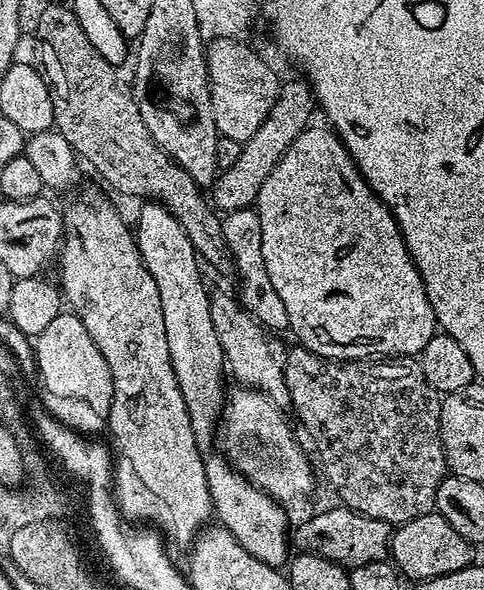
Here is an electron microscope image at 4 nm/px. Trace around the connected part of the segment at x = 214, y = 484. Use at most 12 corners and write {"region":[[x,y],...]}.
{"region":[[206,455],[220,527],[247,554],[280,569],[291,556],[284,507]]}

